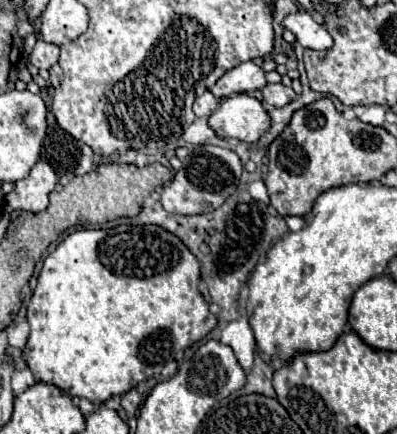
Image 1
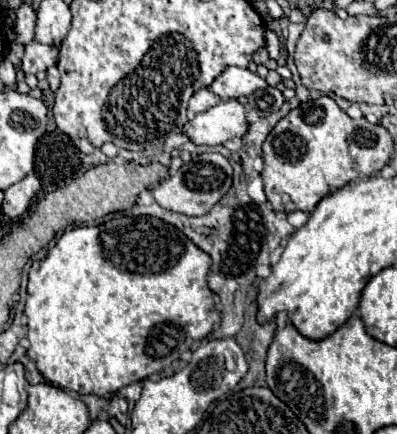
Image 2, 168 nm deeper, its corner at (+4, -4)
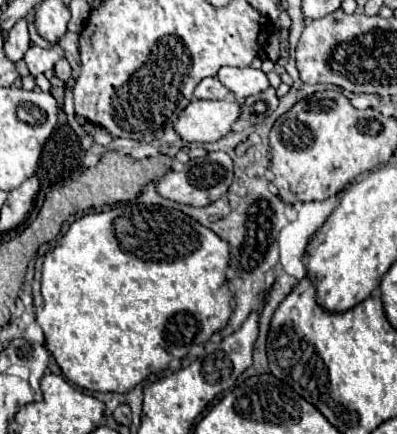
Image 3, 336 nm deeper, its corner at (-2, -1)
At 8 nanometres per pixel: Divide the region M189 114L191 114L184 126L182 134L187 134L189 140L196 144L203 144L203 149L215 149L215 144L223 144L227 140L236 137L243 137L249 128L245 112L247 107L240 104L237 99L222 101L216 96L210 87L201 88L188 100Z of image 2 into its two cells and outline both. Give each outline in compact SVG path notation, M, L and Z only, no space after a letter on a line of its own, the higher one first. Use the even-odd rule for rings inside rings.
M210 87L201 88L201 90L195 92L195 94L191 96L191 99L188 100L189 114L205 112L205 110L209 110L209 108L221 102L221 98L216 96L215 93L210 90Z
M237 99L222 101L205 112L191 114L182 126L182 134L189 136L193 147L203 144L203 149L215 149L215 144L247 133L246 110Z

